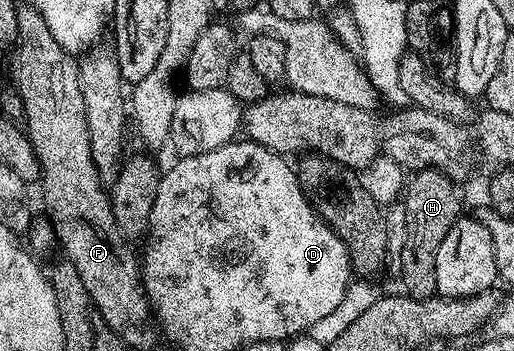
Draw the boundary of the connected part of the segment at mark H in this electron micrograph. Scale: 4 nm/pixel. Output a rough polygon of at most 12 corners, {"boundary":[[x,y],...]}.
{"boundary":[[414,173],[407,249],[399,256],[402,291],[436,295],[437,246],[461,218],[455,181]]}

